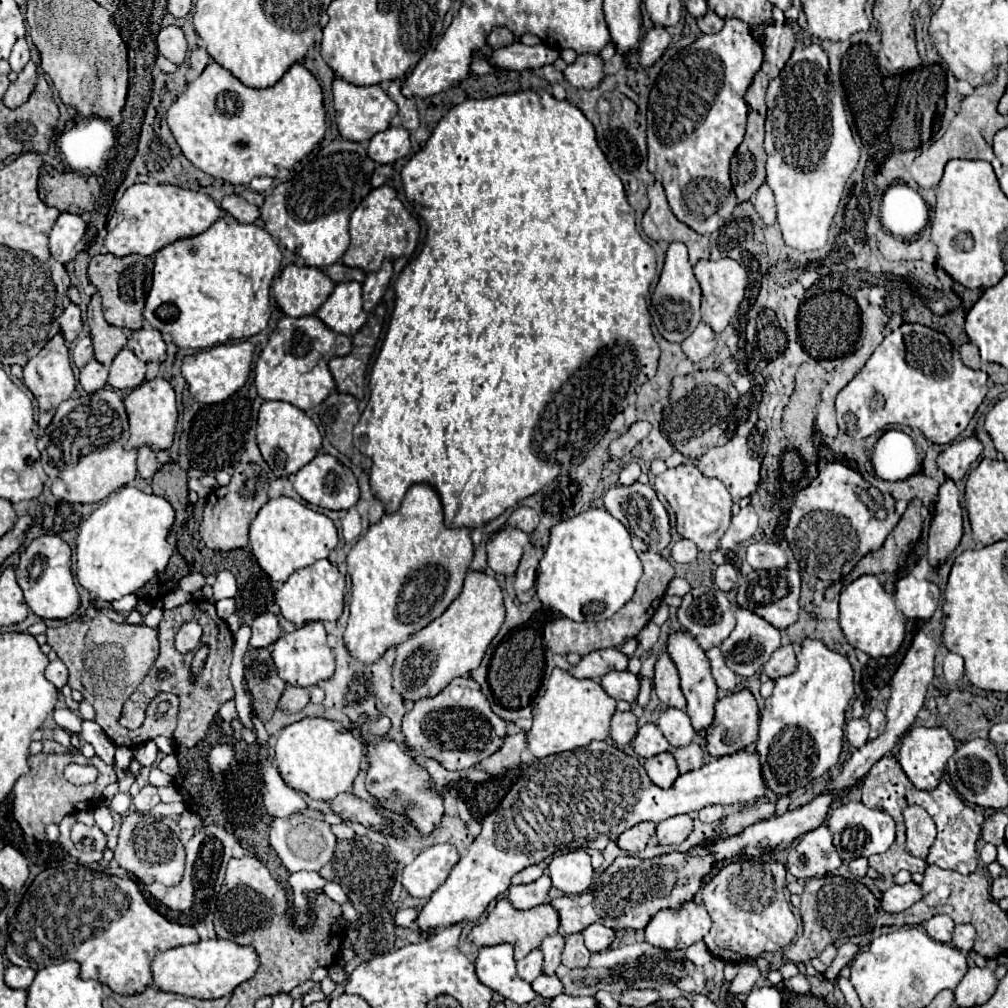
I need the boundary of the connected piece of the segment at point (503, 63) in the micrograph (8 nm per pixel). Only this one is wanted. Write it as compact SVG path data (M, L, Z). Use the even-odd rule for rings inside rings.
M515 42L507 48L499 48L491 54L491 64L495 64L497 68L503 70L535 70L547 64L553 64L559 58L559 52L545 46L545 44L537 44L537 46L525 46L521 42Z

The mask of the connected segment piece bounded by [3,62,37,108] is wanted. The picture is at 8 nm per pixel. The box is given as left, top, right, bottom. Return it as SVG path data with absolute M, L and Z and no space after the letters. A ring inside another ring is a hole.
M29 62L29 64L19 72L17 80L9 84L9 88L7 88L7 92L5 92L5 98L3 98L3 102L5 102L9 108L17 108L17 106L21 106L21 104L27 102L29 94L31 94L33 88L35 88L35 80L37 80L35 70L37 70L37 66L35 66L33 62Z

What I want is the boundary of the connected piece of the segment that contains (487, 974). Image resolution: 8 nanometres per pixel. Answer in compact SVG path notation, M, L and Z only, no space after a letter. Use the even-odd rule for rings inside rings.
M509 944L481 948L475 970L483 984L499 992L503 998L517 1002L519 1006L525 1006L537 998L537 992L531 988L531 984L517 978L513 946Z

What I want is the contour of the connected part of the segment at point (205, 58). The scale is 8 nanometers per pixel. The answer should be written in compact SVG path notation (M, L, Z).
M197 48L197 50L191 52L189 62L191 62L191 68L193 68L197 74L201 74L201 72L205 70L205 66L211 62L211 56L207 54L205 48Z

